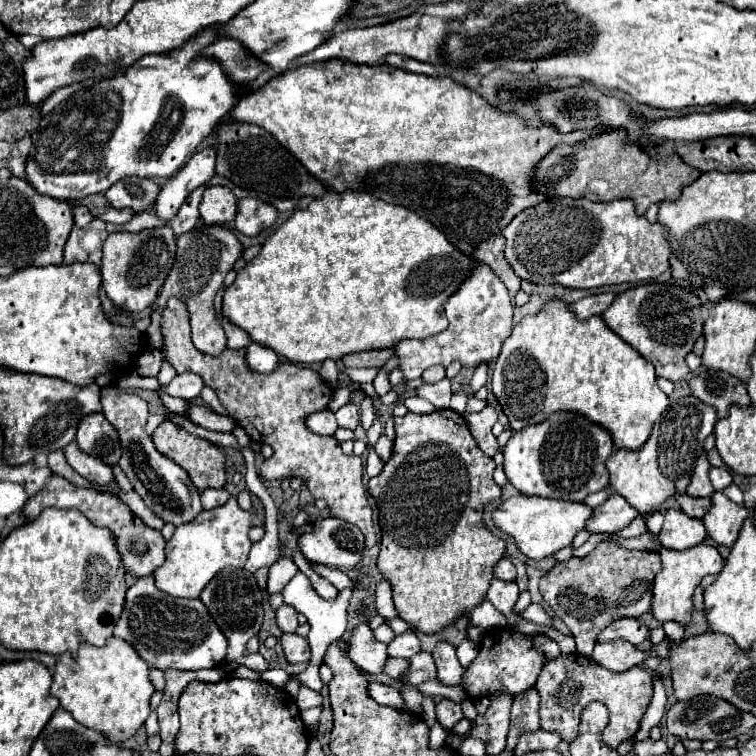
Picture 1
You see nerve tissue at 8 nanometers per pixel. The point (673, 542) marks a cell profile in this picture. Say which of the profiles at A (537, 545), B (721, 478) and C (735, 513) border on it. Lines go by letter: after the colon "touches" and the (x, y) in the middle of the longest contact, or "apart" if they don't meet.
A: apart
B: apart
C: touches (704, 526)

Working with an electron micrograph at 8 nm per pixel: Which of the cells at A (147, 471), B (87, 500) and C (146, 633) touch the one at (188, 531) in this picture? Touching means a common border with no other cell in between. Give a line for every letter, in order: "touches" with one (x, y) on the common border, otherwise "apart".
A: touches (190, 520)
B: touches (165, 558)
C: touches (169, 593)

